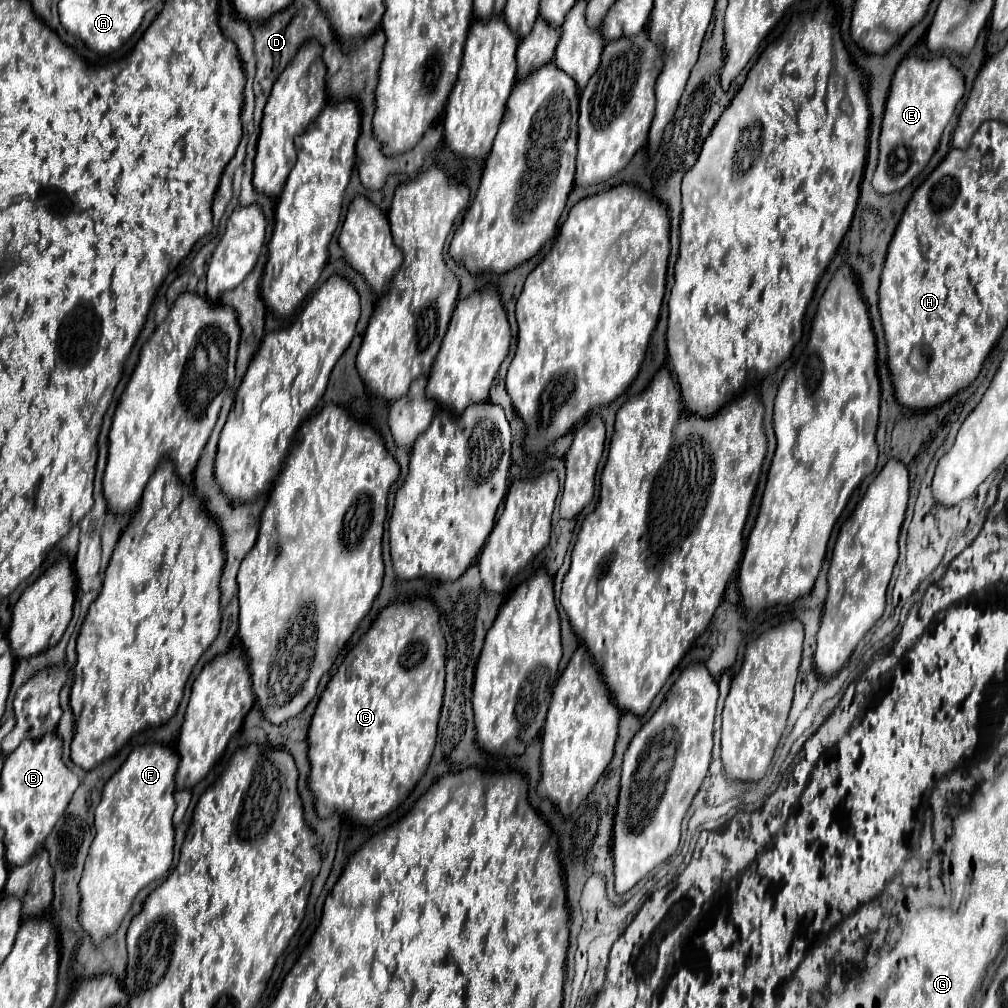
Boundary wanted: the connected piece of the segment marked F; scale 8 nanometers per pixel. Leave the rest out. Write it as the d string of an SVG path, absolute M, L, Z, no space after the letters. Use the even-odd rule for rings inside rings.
M143 744L135 746L123 766L107 780L103 798L95 808L95 840L91 842L89 856L85 862L83 878L79 882L81 892L81 908L79 908L79 922L83 930L91 936L93 944L99 946L109 936L117 932L125 914L129 912L137 892L145 888L149 882L161 878L173 860L173 824L171 816L175 812L175 770L179 764L179 756L161 746L161 744Z

